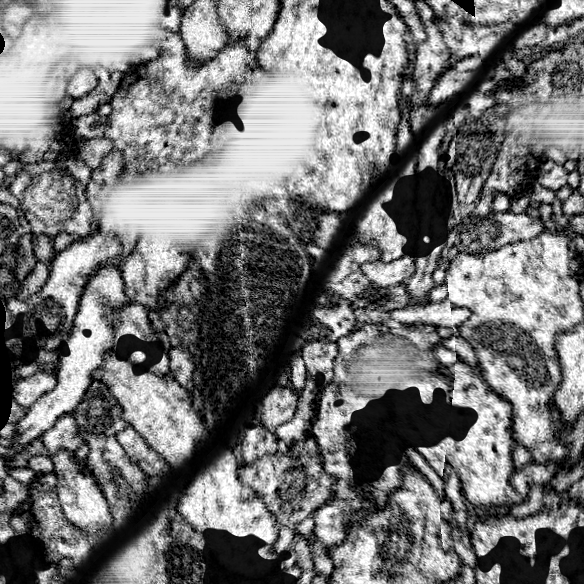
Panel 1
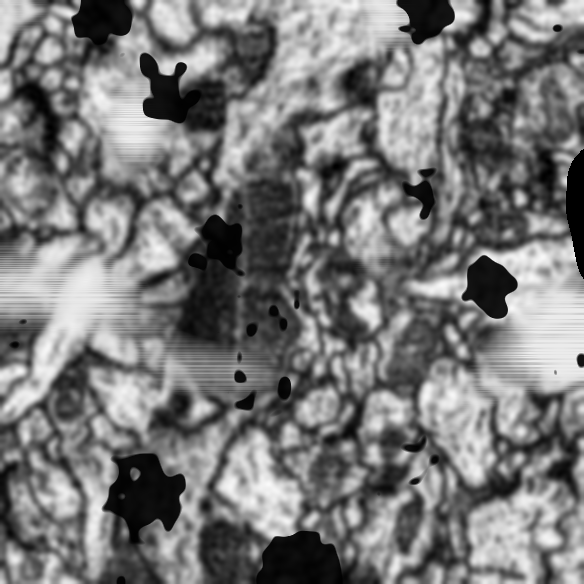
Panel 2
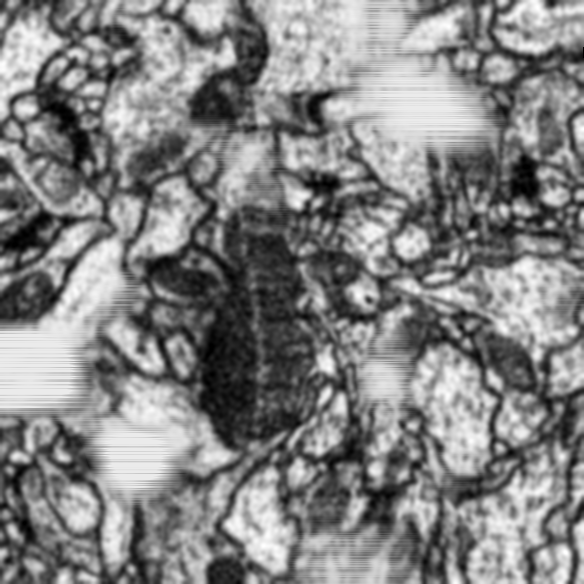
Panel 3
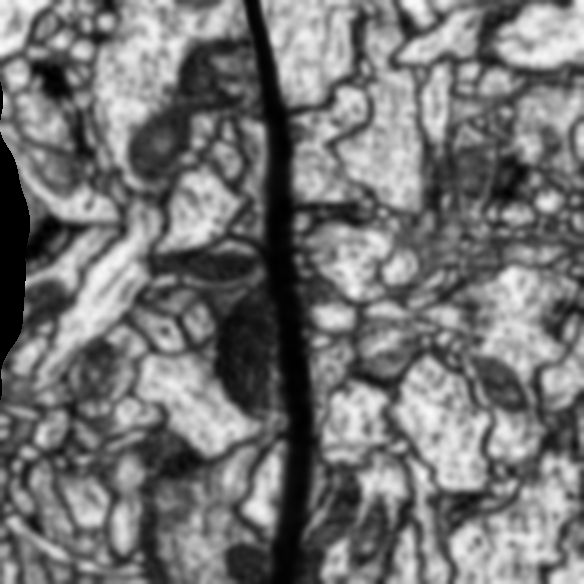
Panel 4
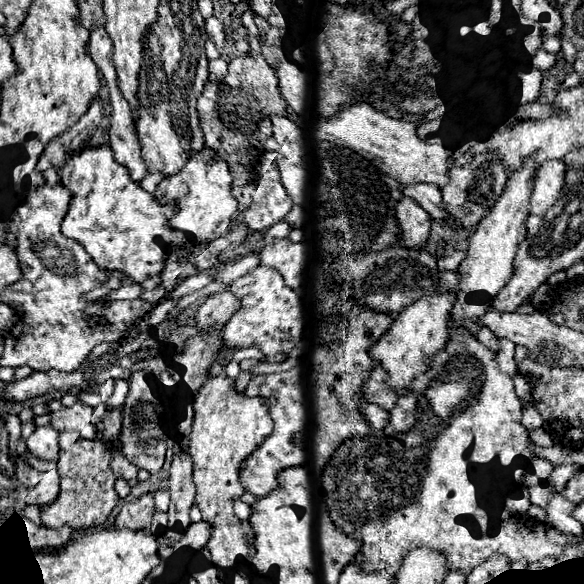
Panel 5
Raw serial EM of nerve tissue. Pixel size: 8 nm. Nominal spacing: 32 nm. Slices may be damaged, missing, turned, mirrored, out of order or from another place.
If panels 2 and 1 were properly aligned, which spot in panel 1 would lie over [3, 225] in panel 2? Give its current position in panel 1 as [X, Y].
[23, 231]

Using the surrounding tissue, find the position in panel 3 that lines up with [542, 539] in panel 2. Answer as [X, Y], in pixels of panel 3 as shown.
[530, 537]

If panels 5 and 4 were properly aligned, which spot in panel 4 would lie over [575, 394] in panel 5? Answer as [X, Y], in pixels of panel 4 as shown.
[37, 116]

